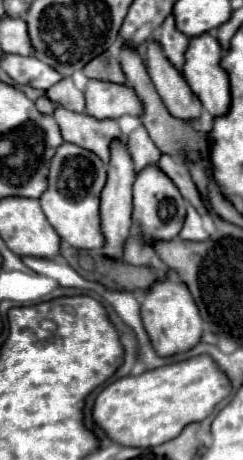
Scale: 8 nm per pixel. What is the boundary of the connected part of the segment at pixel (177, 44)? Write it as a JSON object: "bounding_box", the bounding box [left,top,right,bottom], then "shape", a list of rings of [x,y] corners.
{"bounding_box":[160,16,188,72],"shape":[[[168,16],[164,24],[160,26],[160,46],[164,50],[164,56],[172,62],[172,66],[182,72],[184,66],[184,48],[188,48],[188,38],[176,30],[174,18]]]}

